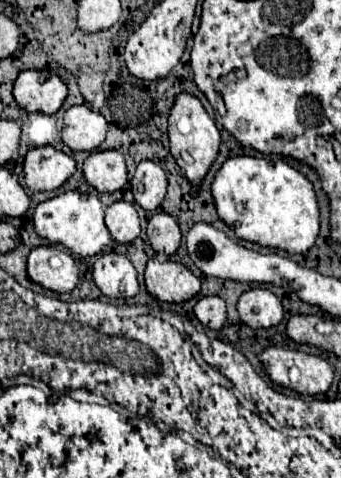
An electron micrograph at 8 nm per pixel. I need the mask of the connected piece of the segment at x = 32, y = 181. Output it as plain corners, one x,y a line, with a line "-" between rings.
35,147
25,155
23,163
25,183
33,191
59,189
75,173
75,169
75,159
55,147

